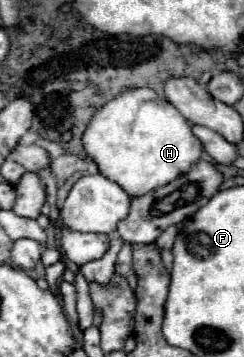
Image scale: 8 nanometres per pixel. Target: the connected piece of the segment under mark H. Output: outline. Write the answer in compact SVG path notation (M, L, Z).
M134 88L106 102L92 116L82 144L96 160L100 172L112 182L118 182L130 196L142 196L174 182L174 178L186 174L202 154L202 144L192 134L188 120L152 88Z

